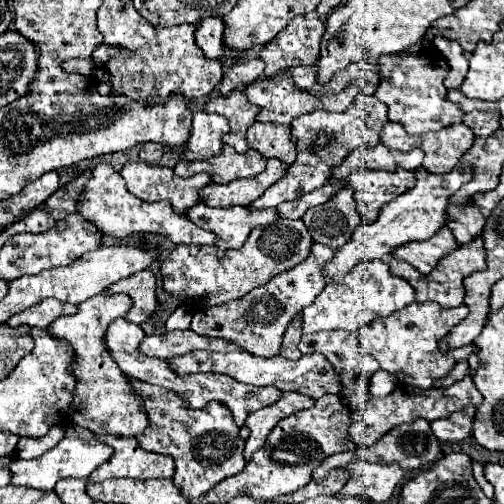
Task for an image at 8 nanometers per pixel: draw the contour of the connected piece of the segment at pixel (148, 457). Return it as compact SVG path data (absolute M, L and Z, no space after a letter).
M104 434L96 438L110 446L114 454L108 462L104 462L100 468L96 468L90 474L92 482L102 482L108 478L172 478L174 474L174 462L170 456L160 456L146 452L138 446L136 438L124 438L124 436L112 436Z

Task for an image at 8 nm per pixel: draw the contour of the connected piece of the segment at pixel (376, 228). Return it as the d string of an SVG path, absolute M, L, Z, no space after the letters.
M458 164L450 174L428 174L426 170L416 170L416 188L404 192L402 196L394 198L392 202L384 204L380 210L380 216L374 224L362 224L354 236L334 252L332 260L326 262L322 268L322 274L326 282L336 282L344 274L348 274L360 260L384 260L388 254L392 254L394 248L412 242L412 240L426 240L436 230L440 230L446 224L446 206L450 194L454 194L462 184L472 180L472 168L466 164Z

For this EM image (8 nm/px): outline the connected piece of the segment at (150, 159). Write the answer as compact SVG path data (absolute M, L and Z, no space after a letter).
M148 142L148 144L144 144L142 150L140 150L140 160L142 160L142 162L148 162L148 164L158 162L160 156L162 156L162 146L156 144L156 142Z

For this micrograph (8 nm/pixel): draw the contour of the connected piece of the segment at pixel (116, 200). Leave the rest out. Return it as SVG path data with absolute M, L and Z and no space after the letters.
M102 162L92 170L92 178L86 182L86 188L80 194L78 214L84 220L92 222L100 230L100 234L112 236L116 240L124 240L134 234L162 234L174 244L214 244L216 242L216 236L212 232L200 230L186 216L176 214L170 202L160 200L160 202L148 204L136 198L134 194L130 194L124 188L122 176L108 162Z

